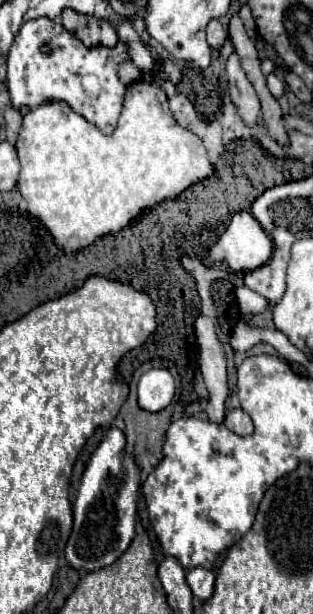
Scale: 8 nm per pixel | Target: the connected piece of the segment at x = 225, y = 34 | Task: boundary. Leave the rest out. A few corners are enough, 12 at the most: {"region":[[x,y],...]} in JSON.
{"region":[[219,19],[207,25],[207,43],[213,49],[221,49],[229,31]]}

